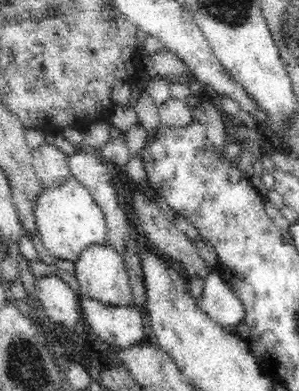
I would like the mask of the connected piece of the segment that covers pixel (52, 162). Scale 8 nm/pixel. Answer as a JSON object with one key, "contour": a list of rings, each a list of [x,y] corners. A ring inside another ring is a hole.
{"contour":[[[43,145],[34,150],[35,173],[45,188],[61,188],[71,175],[71,157],[55,146]]]}

